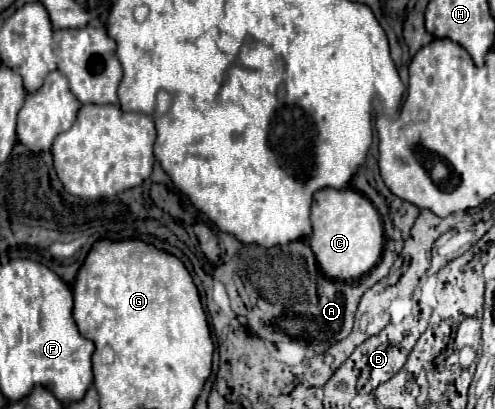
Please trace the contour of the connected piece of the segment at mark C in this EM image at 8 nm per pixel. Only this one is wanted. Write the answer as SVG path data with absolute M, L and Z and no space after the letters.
M324 188L314 196L310 220L312 236L308 238L308 244L318 260L320 270L330 280L354 282L366 276L380 262L384 248L384 228L378 210L364 194L352 188L346 190Z

